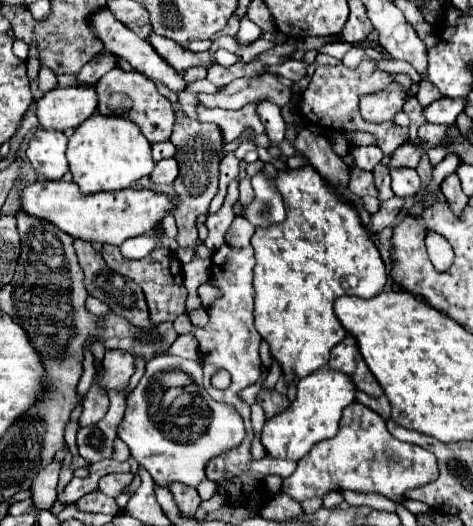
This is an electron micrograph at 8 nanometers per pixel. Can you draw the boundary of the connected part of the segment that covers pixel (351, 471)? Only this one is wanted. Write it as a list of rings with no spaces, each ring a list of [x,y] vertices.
[[[354,402],[342,412],[340,430],[334,438],[324,440],[298,460],[298,468],[292,476],[284,478],[284,492],[294,500],[322,498],[330,490],[354,490],[354,492],[378,492],[386,498],[400,502],[406,490],[418,488],[436,480],[438,464],[432,452],[422,446],[400,442],[386,430],[386,420],[374,410]]]

